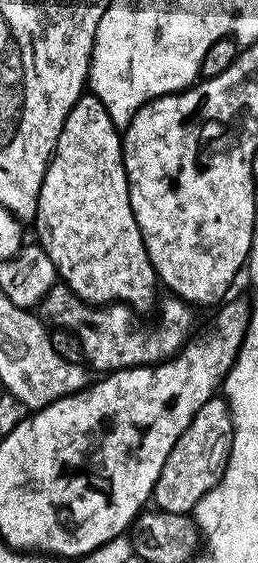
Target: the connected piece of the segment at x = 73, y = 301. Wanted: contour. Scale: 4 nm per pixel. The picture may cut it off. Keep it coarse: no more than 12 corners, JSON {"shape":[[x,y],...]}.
{"shape":[[59,281],[36,311],[71,331],[98,373],[149,367],[195,330],[191,304],[85,303]]}

